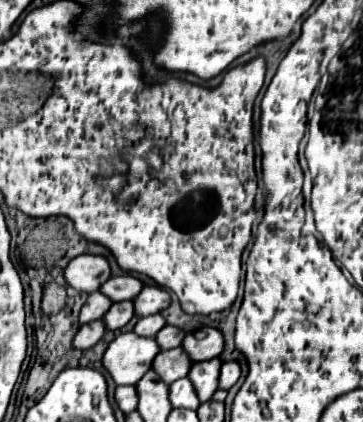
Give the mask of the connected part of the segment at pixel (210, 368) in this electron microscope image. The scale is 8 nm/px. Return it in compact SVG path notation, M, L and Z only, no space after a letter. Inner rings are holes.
M212 358L212 360L206 360L206 362L192 364L192 370L190 370L188 378L192 380L192 384L198 392L198 398L202 402L208 402L212 398L212 394L218 390L220 366L222 366L220 358Z

